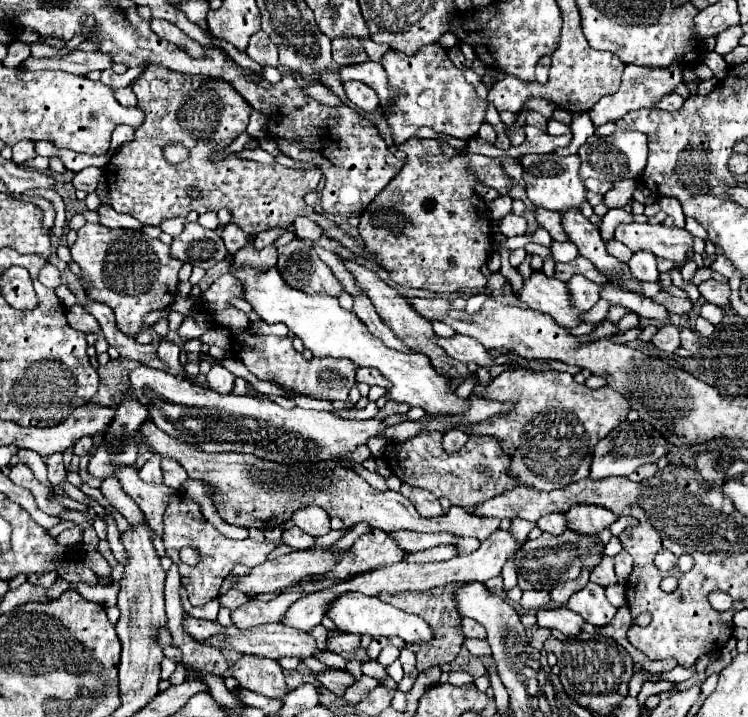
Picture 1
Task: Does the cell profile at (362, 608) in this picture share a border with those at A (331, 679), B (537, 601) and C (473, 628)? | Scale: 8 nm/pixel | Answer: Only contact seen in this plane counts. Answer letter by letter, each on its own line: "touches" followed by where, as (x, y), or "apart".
A: apart
B: apart
C: apart

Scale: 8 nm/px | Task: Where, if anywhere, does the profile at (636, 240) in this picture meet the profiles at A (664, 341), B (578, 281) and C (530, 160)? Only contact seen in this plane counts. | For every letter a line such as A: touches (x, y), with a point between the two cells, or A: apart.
A: apart
B: apart
C: apart

